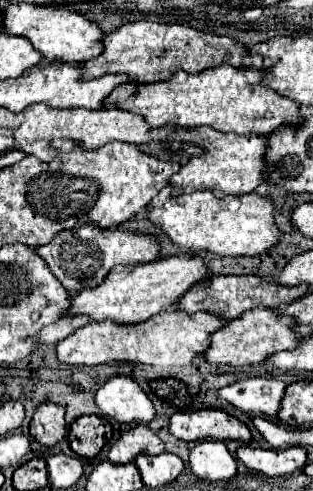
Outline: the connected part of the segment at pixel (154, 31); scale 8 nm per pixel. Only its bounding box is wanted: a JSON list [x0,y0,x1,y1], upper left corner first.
[79,21,247,83]

